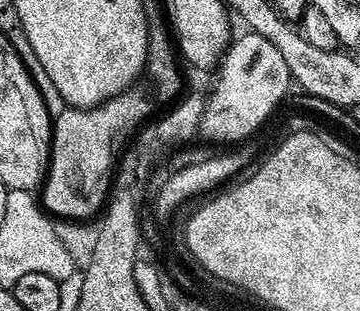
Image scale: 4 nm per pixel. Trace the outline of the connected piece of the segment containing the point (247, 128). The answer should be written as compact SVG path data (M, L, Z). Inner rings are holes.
M244 32L245 34L241 34L232 39L229 43L229 49L225 51L220 63L219 63L219 71L221 70L221 75L217 78L217 83L213 86L213 92L205 98L205 111L201 114L201 125L199 127L199 134L202 139L208 140L210 143L215 144L215 142L233 142L229 144L237 144L242 140L249 140L253 137L252 134L256 132L257 129L260 128L261 125L264 124L265 121L268 120L269 117L273 114L273 109L276 108L277 105L280 104L281 101L285 98L285 93L288 92L289 86L291 87L291 79L289 77L289 73L287 72L287 64L283 61L282 54L279 53L279 48L275 48L275 44L271 44L271 40L267 40L263 36L259 36L258 34L252 32Z

